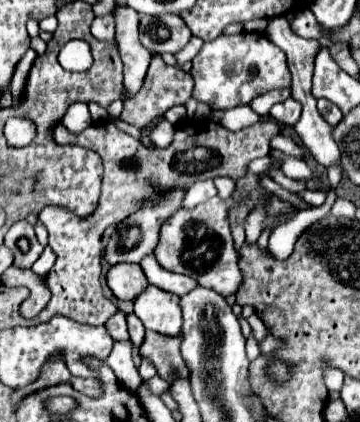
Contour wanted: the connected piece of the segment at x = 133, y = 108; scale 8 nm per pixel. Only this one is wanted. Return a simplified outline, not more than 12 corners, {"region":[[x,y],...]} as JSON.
{"region":[[151,53],[121,119],[145,127],[191,97],[193,77]]}

